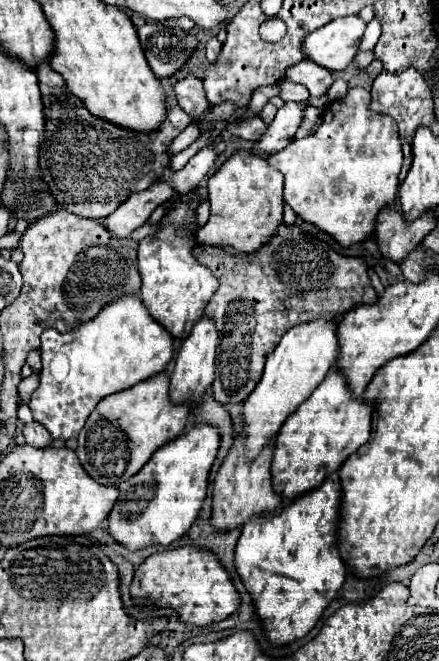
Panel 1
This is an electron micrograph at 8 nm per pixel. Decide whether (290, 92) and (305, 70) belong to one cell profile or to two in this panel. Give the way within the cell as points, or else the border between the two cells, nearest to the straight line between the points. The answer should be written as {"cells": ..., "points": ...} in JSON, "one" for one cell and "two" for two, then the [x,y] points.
{"cells":"two","points":[[284,80],[292,81],[293,83],[298,83],[299,85],[304,85],[309,90],[310,95]]}

